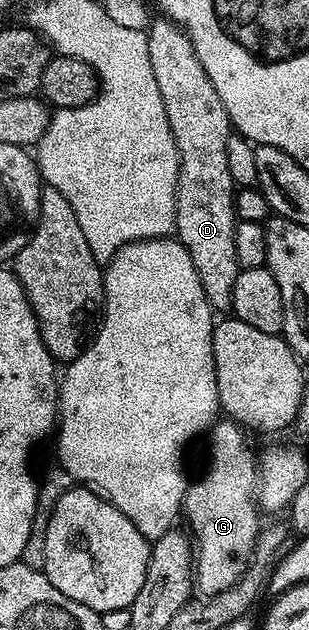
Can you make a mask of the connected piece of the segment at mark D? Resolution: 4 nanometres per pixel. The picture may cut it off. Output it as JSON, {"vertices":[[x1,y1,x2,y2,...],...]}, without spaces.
{"vertices":[[158,17,151,22,146,36,148,41,148,57,152,57,152,73,156,76,156,86,160,89,160,97,164,97,164,113,168,113,168,125,172,129,172,137,176,141,180,169,178,170,178,192,176,193,176,225,174,230,179,243,183,243,192,257,192,265,196,265,196,273,200,273,200,285,204,285,204,297,208,297,211,308,218,313,229,312,232,308,232,289,236,285,236,277,239,273,238,262,236,261,236,241,234,240,234,191,236,184,232,173,228,173,228,141,232,134,232,124,228,117,228,109,224,109,224,101,220,101,220,93,216,93,216,85,208,81,208,73,204,71,204,65,200,63,200,57,196,55,196,49,186,32,165,17]]}

